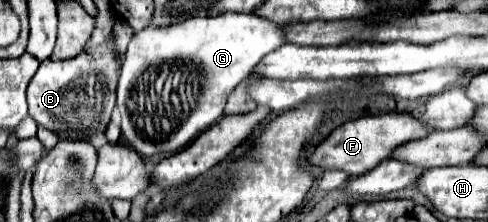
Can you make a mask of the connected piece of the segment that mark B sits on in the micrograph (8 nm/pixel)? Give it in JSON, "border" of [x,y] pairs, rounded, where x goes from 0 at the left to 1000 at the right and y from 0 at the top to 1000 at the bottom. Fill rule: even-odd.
{"border":[[[225,185],[209,194],[209,212],[189,212],[143,275],[82,293],[82,320],[57,383],[61,518],[123,617],[180,626],[213,590],[225,545],[225,509],[238,473],[242,320],[246,266]]]}

